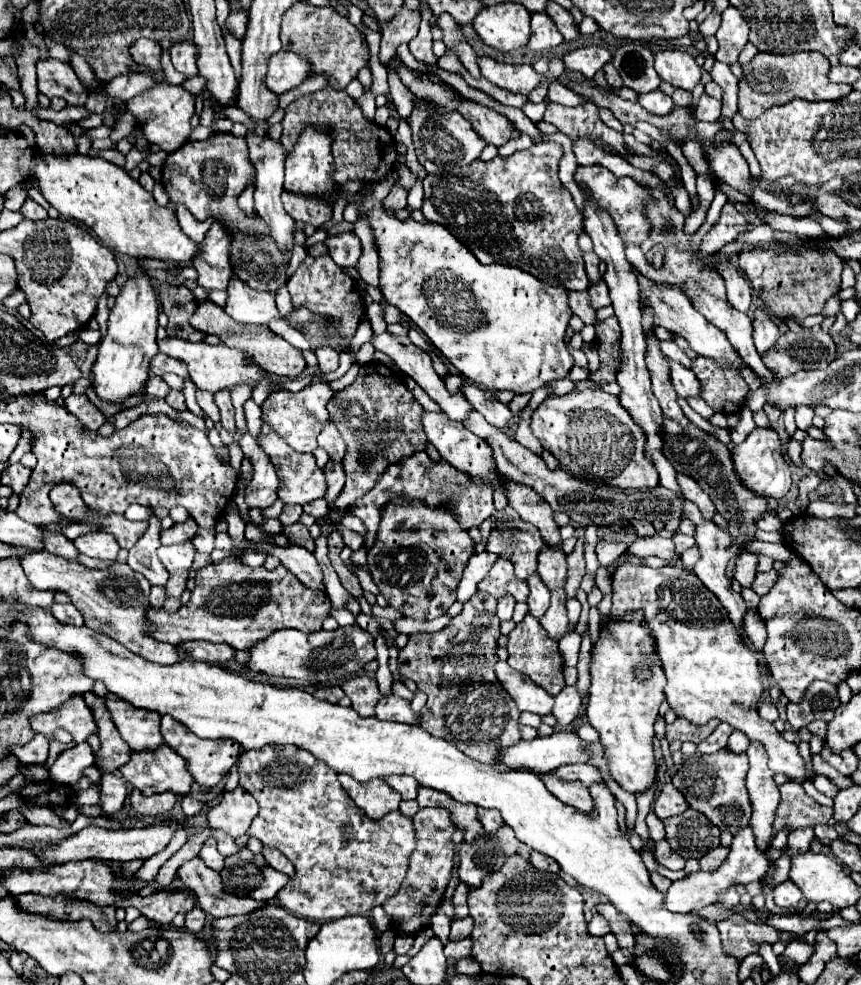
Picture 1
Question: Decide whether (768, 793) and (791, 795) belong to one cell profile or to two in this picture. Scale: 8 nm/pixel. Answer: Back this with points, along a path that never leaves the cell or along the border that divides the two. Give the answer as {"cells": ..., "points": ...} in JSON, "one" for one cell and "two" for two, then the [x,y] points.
{"cells":"two","points":[[771,837],[773,830],[773,819],[775,818],[775,813],[781,800],[779,787]]}

